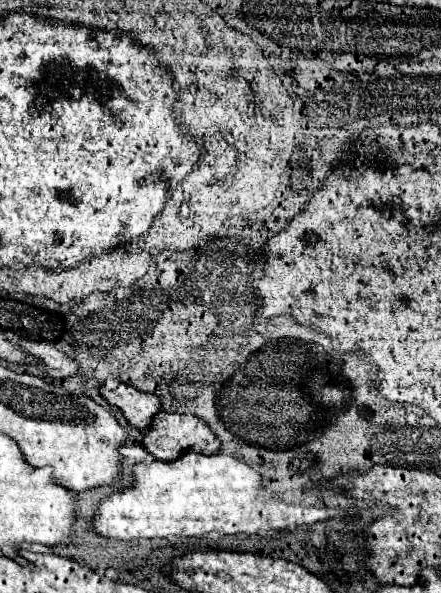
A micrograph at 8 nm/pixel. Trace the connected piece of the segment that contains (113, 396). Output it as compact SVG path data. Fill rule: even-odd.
M120 384L116 390L102 386L100 394L108 400L108 404L118 406L124 412L126 420L138 430L150 428L150 420L154 420L154 414L158 414L158 410L162 410L162 402L156 394L140 392L126 384Z

